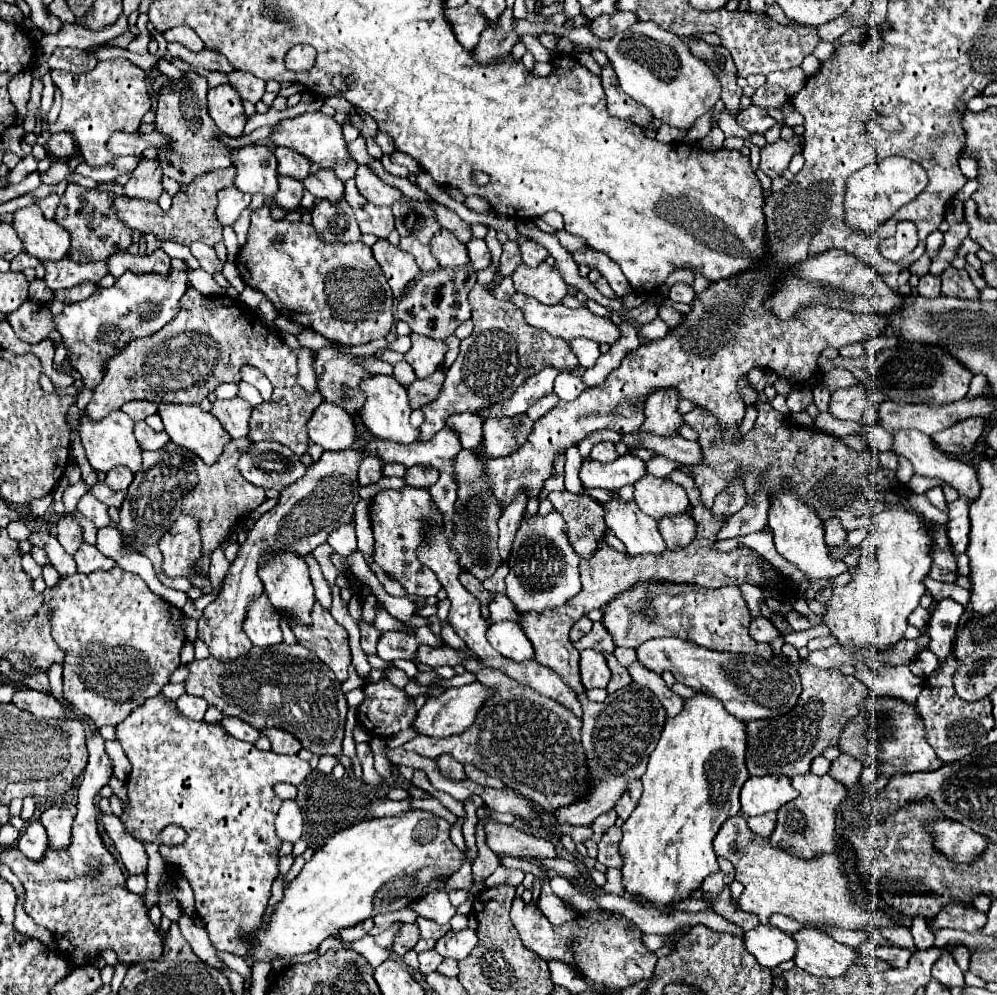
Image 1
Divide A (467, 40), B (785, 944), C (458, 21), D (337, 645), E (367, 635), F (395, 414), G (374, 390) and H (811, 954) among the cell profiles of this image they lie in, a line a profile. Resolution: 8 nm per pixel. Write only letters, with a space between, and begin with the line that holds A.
A C
B
D
E
F G
H

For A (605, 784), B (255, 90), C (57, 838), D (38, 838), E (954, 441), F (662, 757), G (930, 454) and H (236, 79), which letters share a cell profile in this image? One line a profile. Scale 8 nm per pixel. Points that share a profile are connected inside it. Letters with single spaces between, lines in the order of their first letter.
A
B H
C
D
E
F
G

